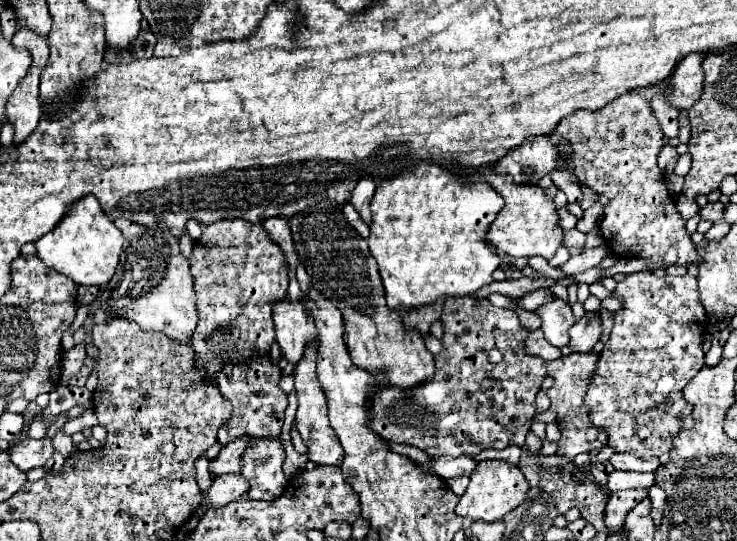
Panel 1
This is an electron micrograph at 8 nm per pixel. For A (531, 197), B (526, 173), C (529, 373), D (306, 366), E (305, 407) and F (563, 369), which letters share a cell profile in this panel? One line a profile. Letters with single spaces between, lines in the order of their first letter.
A
B
C
D E
F

